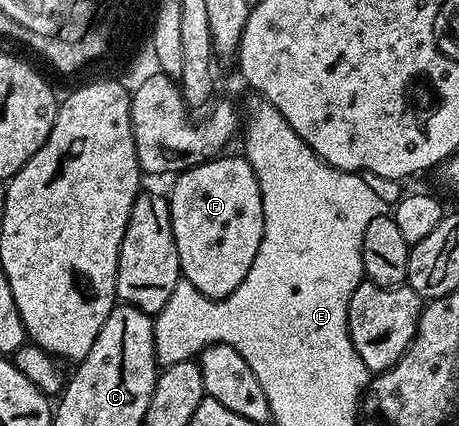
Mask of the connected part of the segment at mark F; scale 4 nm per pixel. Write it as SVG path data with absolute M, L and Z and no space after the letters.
M237 156L237 158L225 157L211 158L197 166L190 166L189 169L181 171L180 174L172 179L173 191L168 191L167 194L169 211L171 212L171 228L175 232L175 248L179 252L181 277L187 279L193 285L194 290L198 290L200 294L208 298L226 298L228 294L235 292L235 288L239 288L239 284L243 284L247 272L251 272L251 264L255 264L255 252L259 252L259 244L265 235L263 232L263 196L259 188L259 180L255 176L251 164L243 156Z

